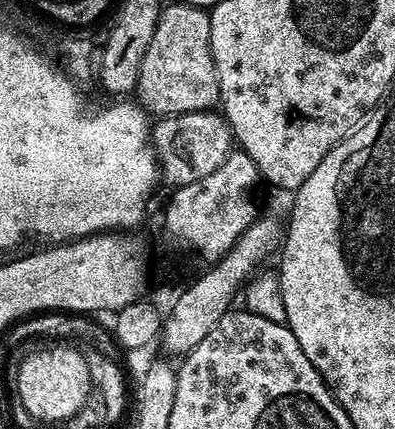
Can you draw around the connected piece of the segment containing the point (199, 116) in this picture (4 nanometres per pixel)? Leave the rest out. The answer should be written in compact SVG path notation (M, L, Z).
M214 110L155 119L150 130L150 143L154 145L154 154L158 158L161 179L165 183L167 180L170 186L208 178L208 174L220 167L232 151L232 137L226 118Z

